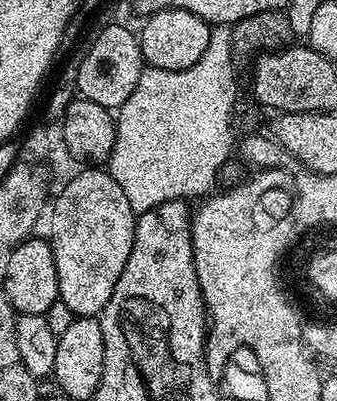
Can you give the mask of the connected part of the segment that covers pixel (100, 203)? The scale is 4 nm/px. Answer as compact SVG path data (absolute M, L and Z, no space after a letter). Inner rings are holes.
M100 167L81 169L84 170L70 178L56 197L50 242L57 265L59 300L64 301L77 317L96 317L104 312L106 303L110 303L110 295L126 267L126 259L130 259L137 214L133 213L126 195L122 195L122 187L118 187L111 173Z

